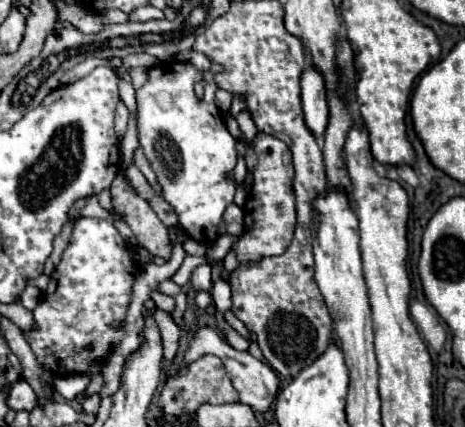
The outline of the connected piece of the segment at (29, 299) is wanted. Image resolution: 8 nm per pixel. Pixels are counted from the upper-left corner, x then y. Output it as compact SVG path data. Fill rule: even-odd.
M27 286L23 292L21 292L21 298L19 302L27 308L27 310L35 310L37 308L37 302L41 302L41 290L37 286Z

